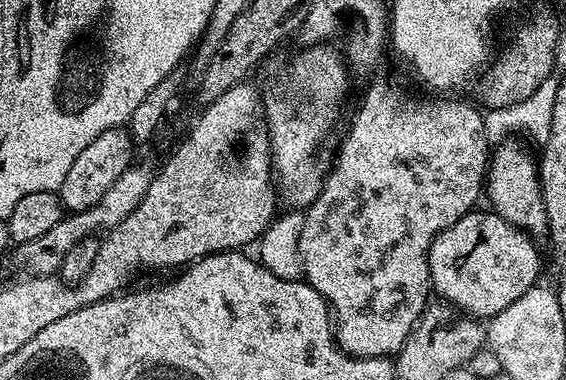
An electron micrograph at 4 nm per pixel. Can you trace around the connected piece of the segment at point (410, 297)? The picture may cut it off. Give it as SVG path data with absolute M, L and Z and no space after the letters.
M373 79L368 93L364 96L364 105L356 112L352 129L340 146L340 161L336 169L327 173L324 188L314 203L308 205L304 212L304 225L298 242L300 257L304 259L303 279L318 294L324 296L334 317L336 342L351 356L395 357L400 348L408 340L408 335L416 329L421 314L430 303L430 281L428 279L428 251L434 238L442 230L454 226L458 218L477 207L476 199L481 199L486 188L486 173L490 163L490 143L484 125L485 113L479 107L471 108L463 104L460 98L436 98L440 100L419 100L416 96L403 96L388 80Z

